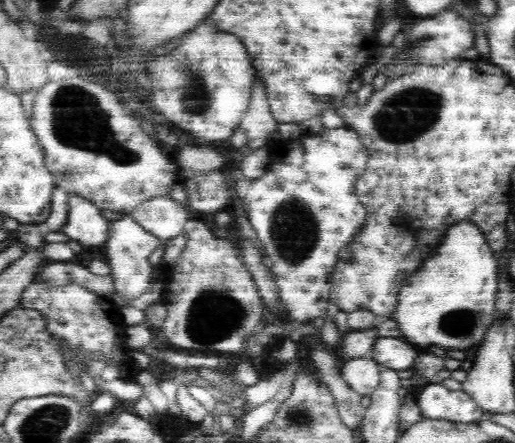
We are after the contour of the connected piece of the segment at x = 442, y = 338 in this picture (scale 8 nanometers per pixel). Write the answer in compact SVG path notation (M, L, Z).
M471 221L448 229L440 249L410 275L398 294L393 318L403 339L420 353L475 349L492 324L498 291L497 259L484 234Z

